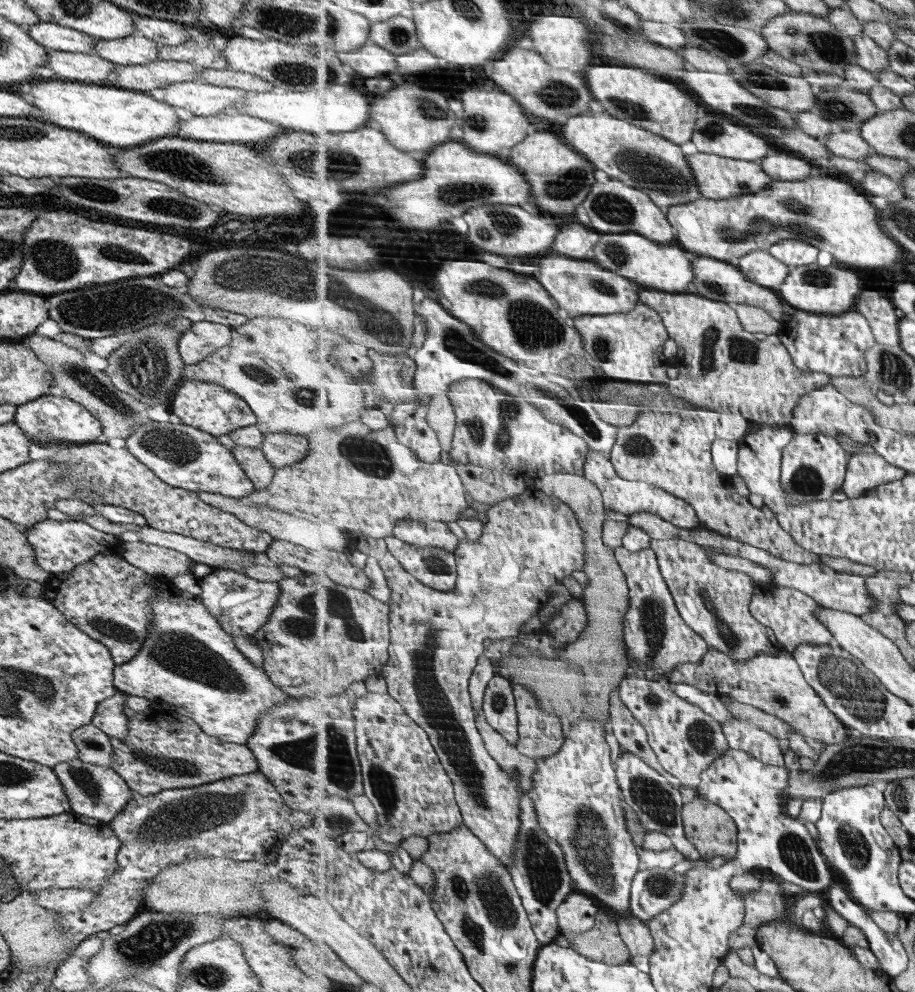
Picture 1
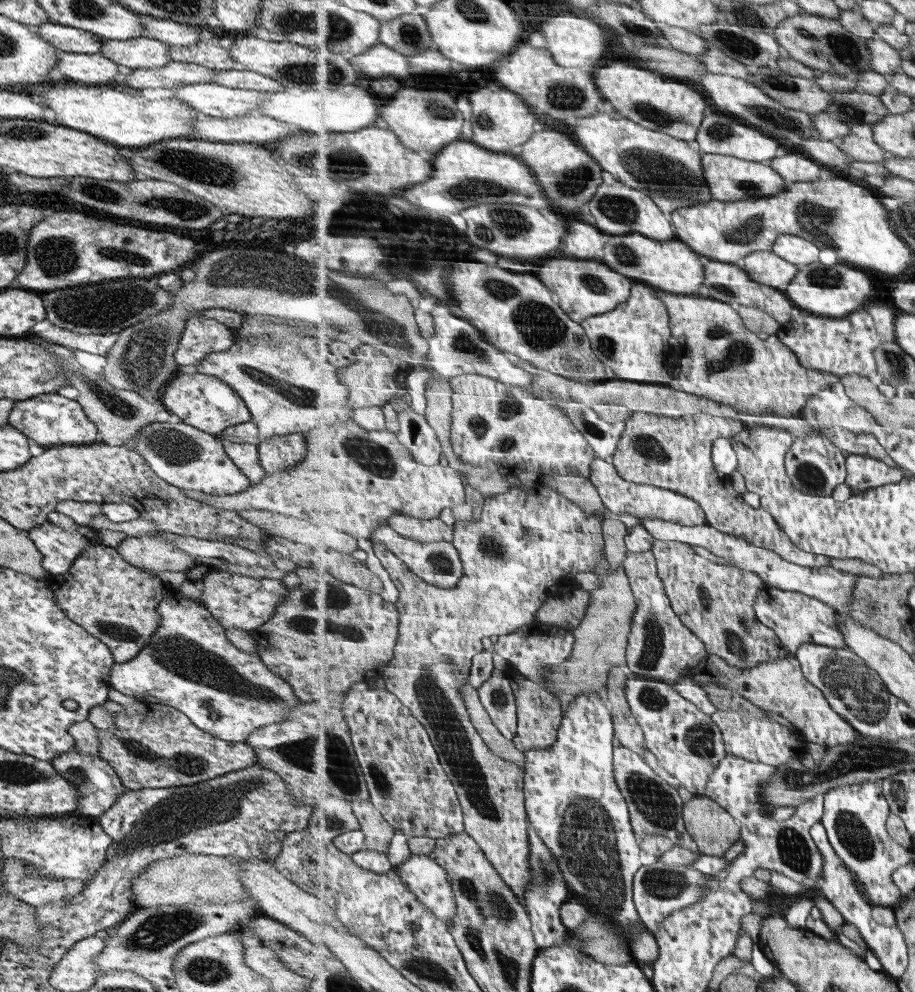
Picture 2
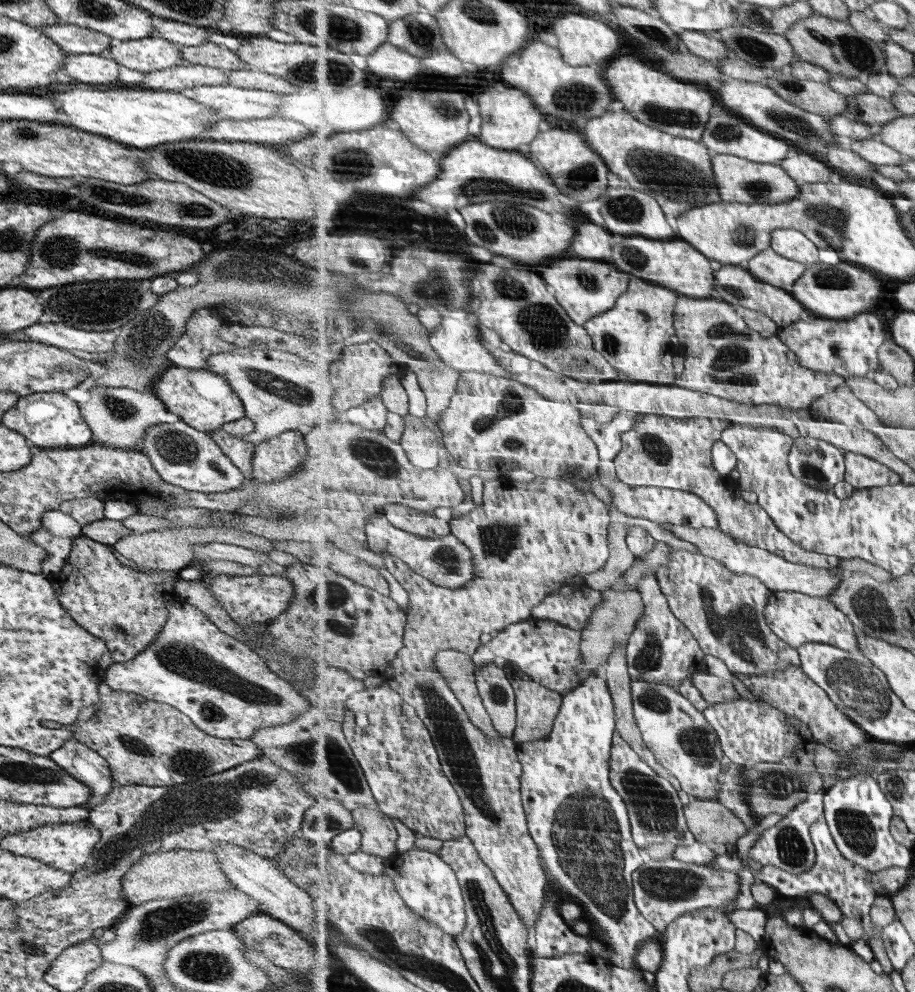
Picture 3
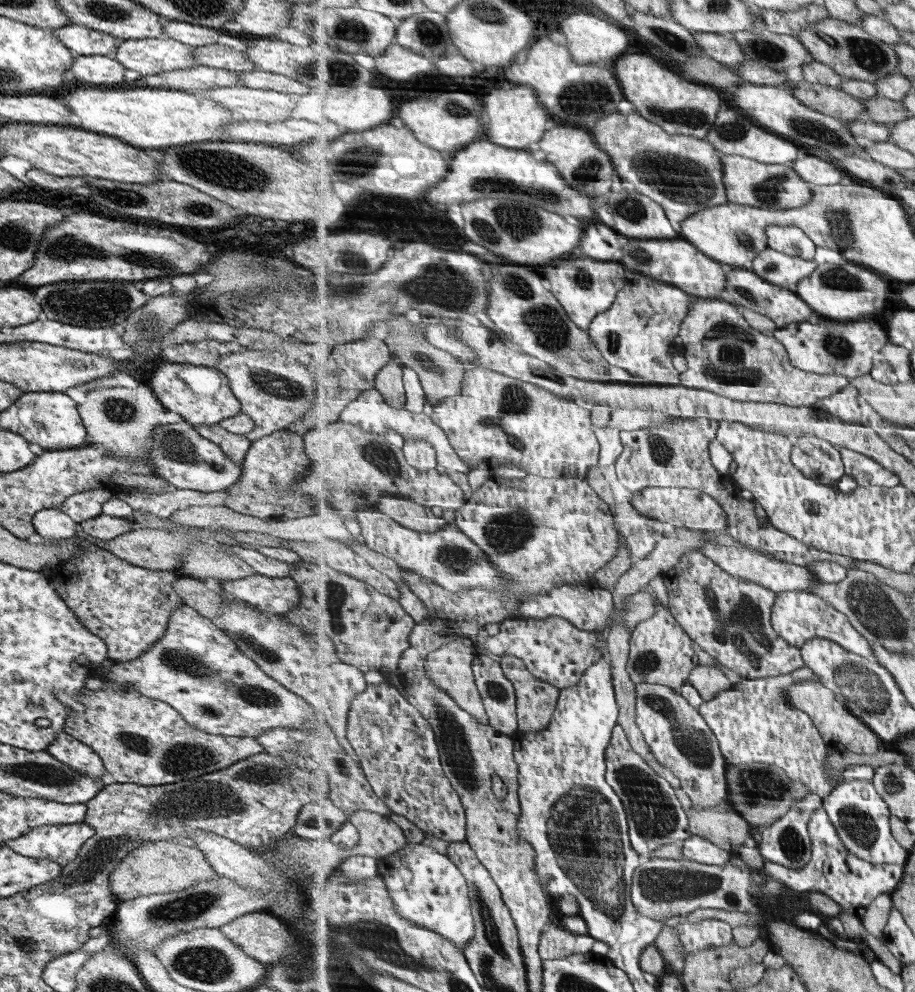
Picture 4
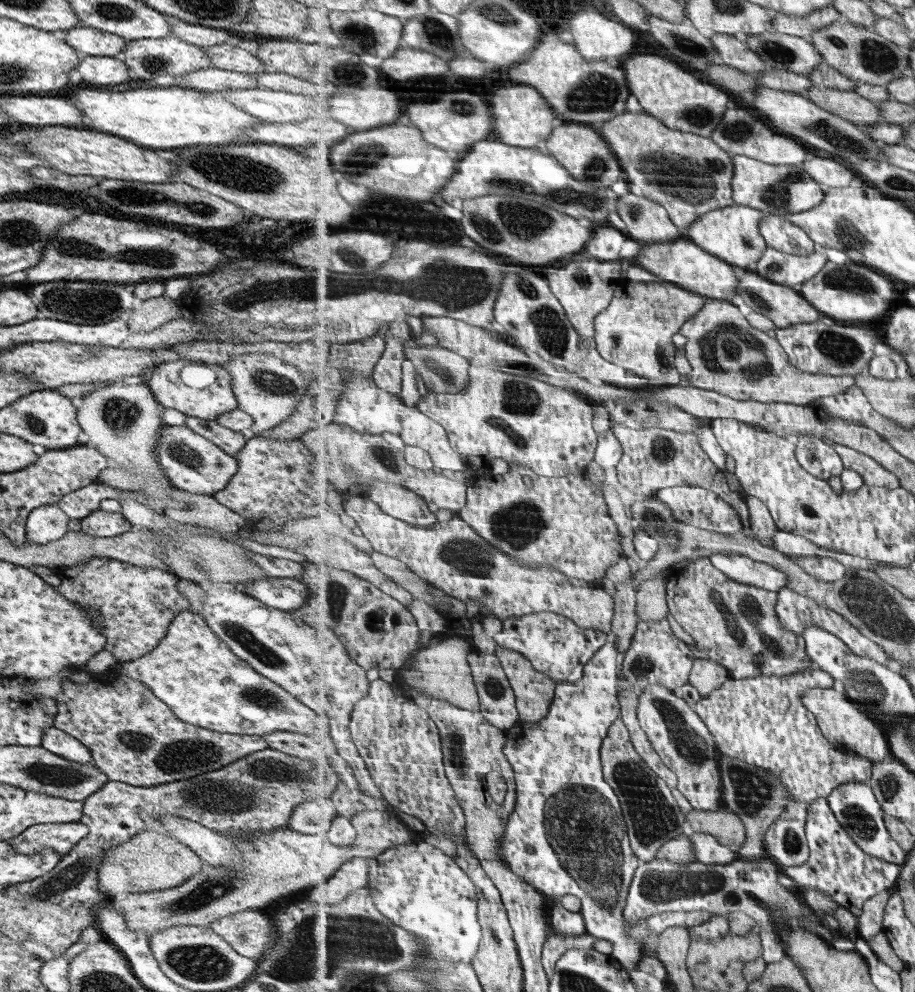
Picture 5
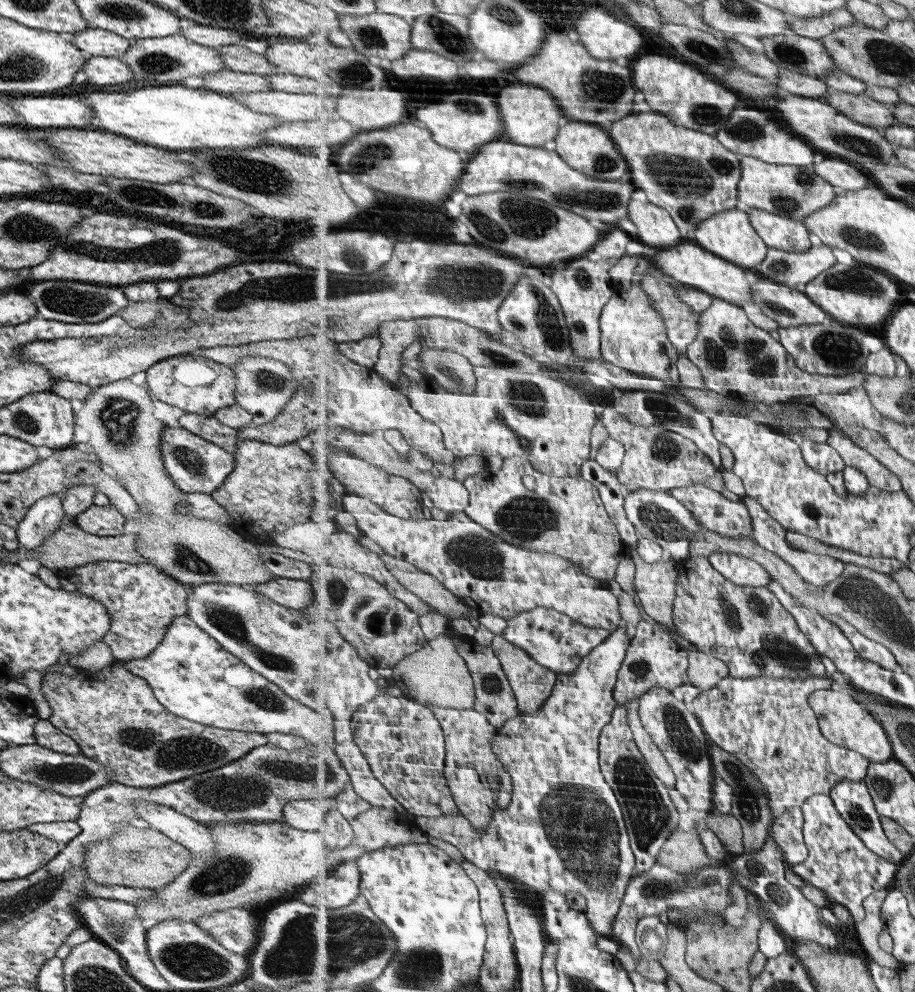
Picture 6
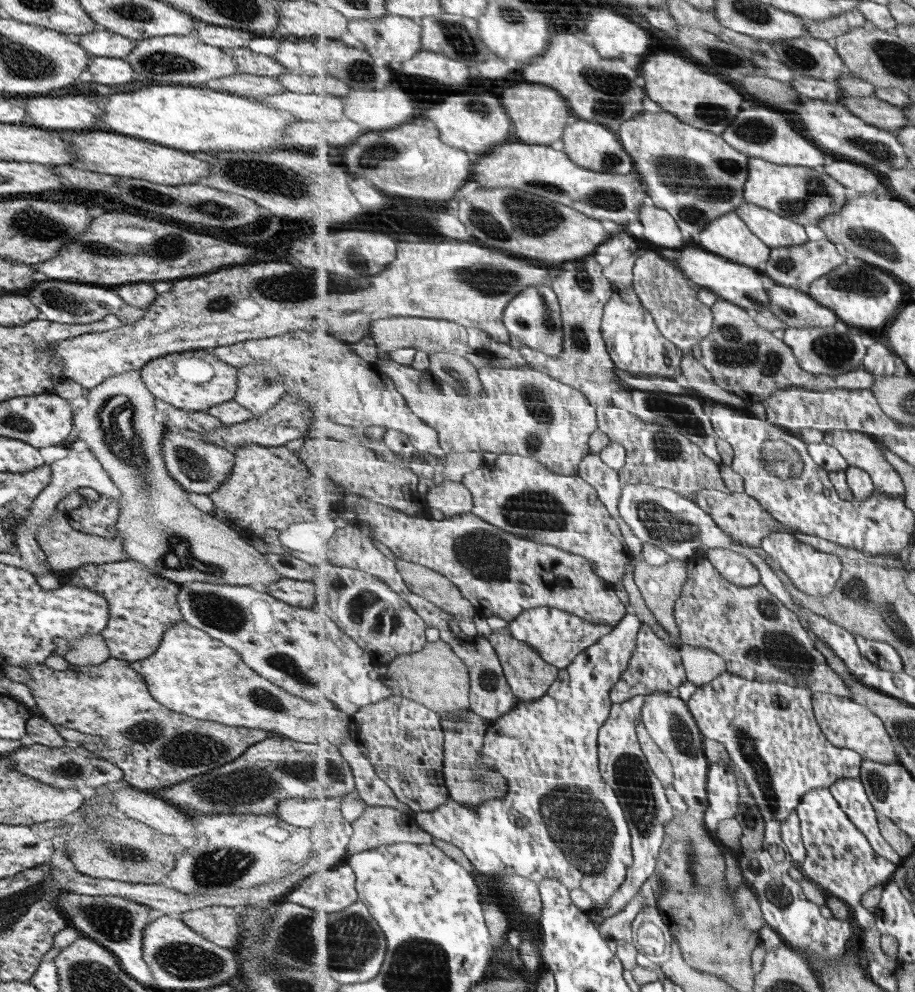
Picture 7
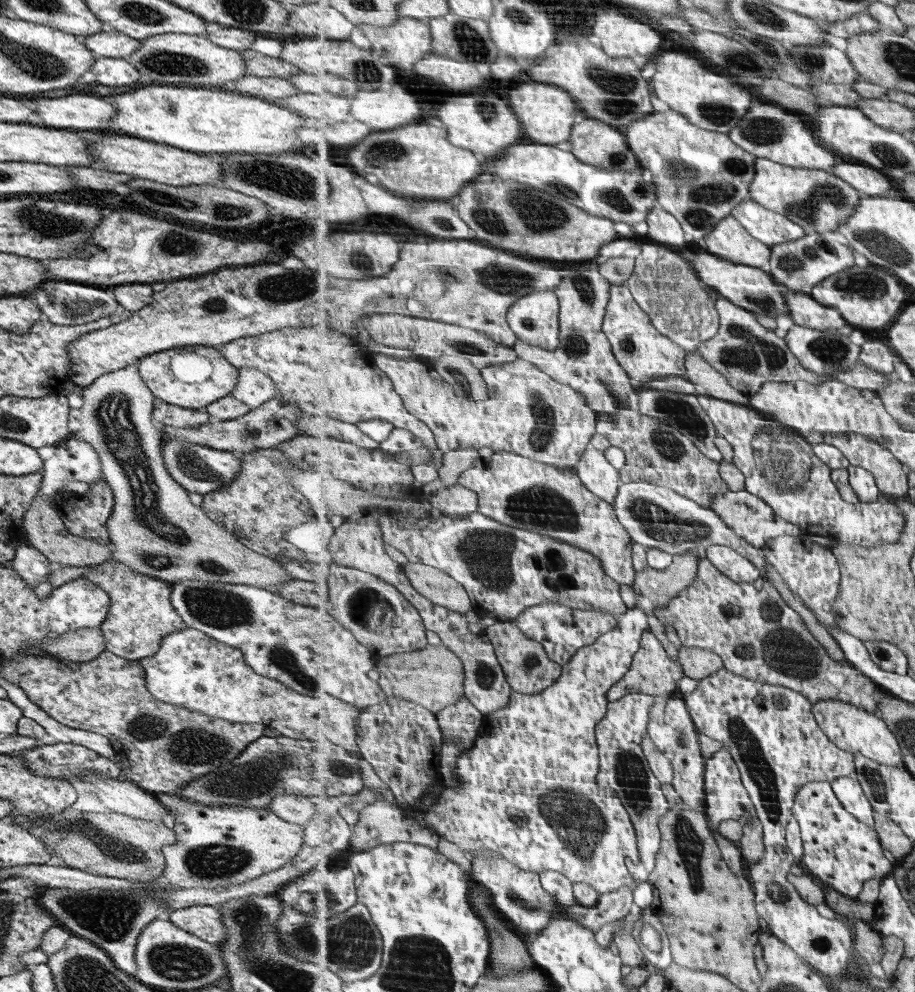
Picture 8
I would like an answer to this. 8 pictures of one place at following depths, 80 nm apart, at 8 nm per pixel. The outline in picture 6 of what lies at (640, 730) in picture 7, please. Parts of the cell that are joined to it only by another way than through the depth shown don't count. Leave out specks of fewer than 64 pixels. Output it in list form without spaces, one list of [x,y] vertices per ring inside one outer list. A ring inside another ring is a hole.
[[[634,698],[626,704],[629,709],[628,721],[633,729],[633,736],[638,744],[639,750],[644,754],[645,760],[649,766],[655,771],[655,774],[667,785],[668,788],[675,788],[673,784],[675,774],[673,774],[672,766],[667,762],[667,758],[663,756],[663,752],[659,750],[657,743],[651,740],[651,736],[647,734],[641,720],[639,720],[639,701]]]

